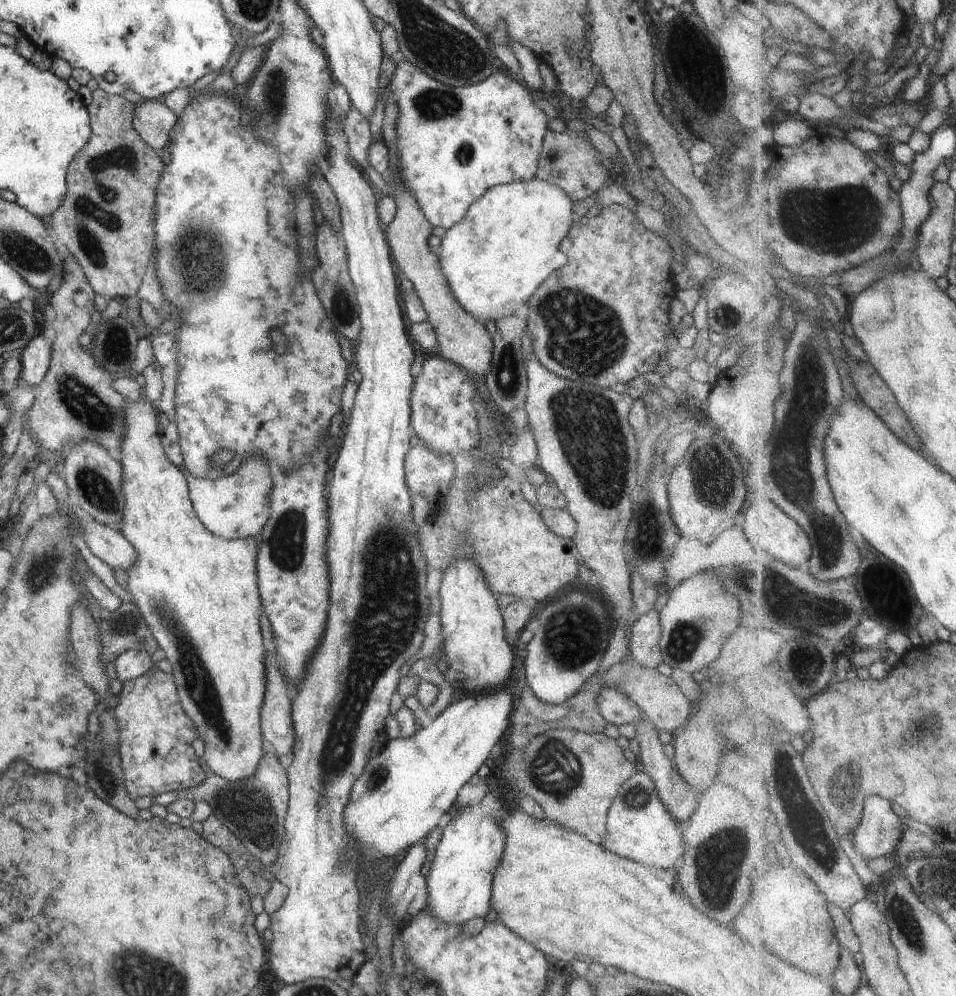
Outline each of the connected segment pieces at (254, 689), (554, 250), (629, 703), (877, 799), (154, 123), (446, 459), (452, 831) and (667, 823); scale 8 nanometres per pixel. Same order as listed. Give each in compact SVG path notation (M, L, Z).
M126 398L124 413L125 435L120 443L120 460L122 465L122 492L125 500L123 519L118 529L124 538L134 547L137 557L127 570L129 581L127 590L133 596L133 602L138 606L141 615L149 626L150 632L154 635L160 648L164 650L165 657L172 665L175 685L177 686L178 698L183 706L184 712L192 719L197 728L197 736L205 744L205 751L202 758L208 764L210 772L221 776L228 782L236 782L245 778L250 778L258 766L260 757L264 754L265 742L261 733L261 708L264 700L265 687L265 662L266 650L262 644L262 634L260 634L260 615L262 612L261 596L259 595L257 577L257 554L258 540L254 537L244 537L239 539L223 539L209 531L198 518L189 497L188 485L184 474L177 466L168 460L164 452L160 431L157 427L158 411L152 403L143 398L131 401Z
M534 178L531 181L518 181L510 183L509 185L496 185L488 189L480 199L473 202L467 210L464 218L460 222L453 224L441 238L440 250L437 262L440 266L441 276L448 283L448 288L454 297L454 300L464 309L468 314L472 315L479 323L483 325L489 320L496 322L498 319L503 319L510 315L514 315L516 308L526 304L530 297L538 290L541 284L560 266L564 266L567 262L567 256L561 250L561 243L567 237L568 231L571 229L573 220L577 217L572 212L572 200L557 186L551 185L546 181L541 181Z
M603 689L597 703L604 720L614 724L614 726L620 726L620 724L636 725L646 716L634 701L618 690Z
M870 795L865 801L864 822L853 836L858 854L867 861L879 856L895 856L903 841L906 826L894 812L894 803L882 795Z
M154 99L139 102L135 106L133 127L140 138L154 150L168 146L172 127L176 124L177 116L164 103Z
M424 444L410 448L405 456L405 481L409 493L424 496L432 509L455 476L453 457L435 453Z
M500 789L486 794L476 806L460 810L462 812L460 816L459 813L455 817L449 816L443 824L442 837L435 850L430 871L425 876L427 904L424 908L432 918L441 923L460 927L468 920L484 918L490 912L493 874L506 843L506 835L499 822L507 816L507 810L512 806L501 802L498 794L500 794Z
M640 768L620 786L608 810L608 836L602 840L602 846L618 856L662 868L672 868L682 856L684 844L680 826L659 801L652 779Z

